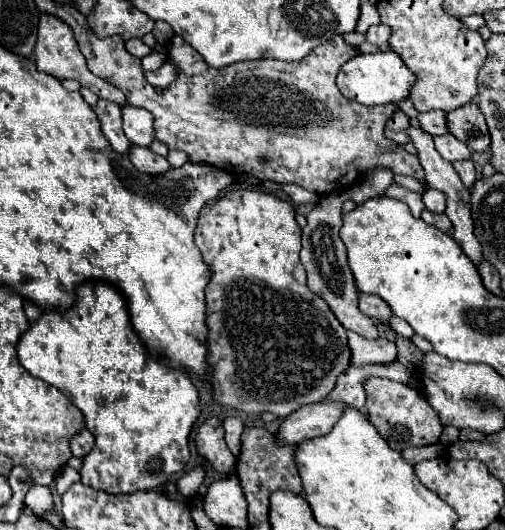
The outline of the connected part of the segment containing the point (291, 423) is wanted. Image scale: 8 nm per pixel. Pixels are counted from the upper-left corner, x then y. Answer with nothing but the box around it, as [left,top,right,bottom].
[276,401,348,443]

